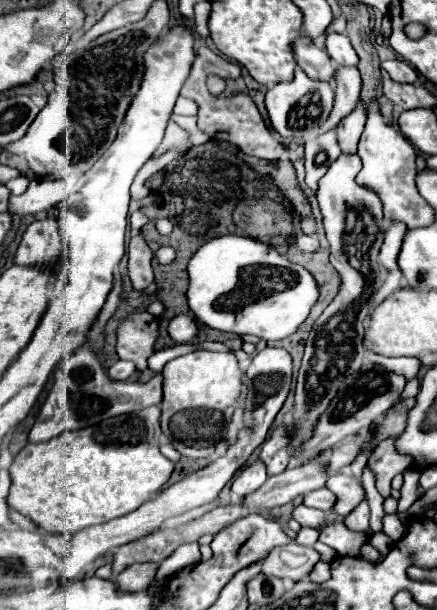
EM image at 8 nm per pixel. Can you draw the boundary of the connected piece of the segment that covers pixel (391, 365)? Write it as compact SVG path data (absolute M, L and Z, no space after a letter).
M370 352L369 358L374 364L380 364L390 372L394 370L396 374L404 376L406 380L414 380L418 370L420 370L420 360L418 358L384 358L384 356L372 354L372 352Z

